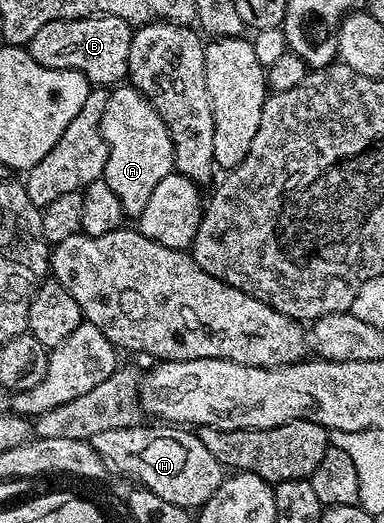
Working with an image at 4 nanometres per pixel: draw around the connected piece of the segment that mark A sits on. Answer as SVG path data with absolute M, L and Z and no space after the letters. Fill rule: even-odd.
M128 82L114 87L109 92L107 110L103 110L101 133L109 147L103 178L107 182L107 186L111 186L111 191L121 199L126 217L136 218L139 214L143 214L143 206L147 206L147 198L151 198L155 186L159 186L159 182L163 182L163 178L167 178L167 174L174 171L171 134L167 130L163 118L159 118L155 106L151 106L151 102L147 102L143 93Z

